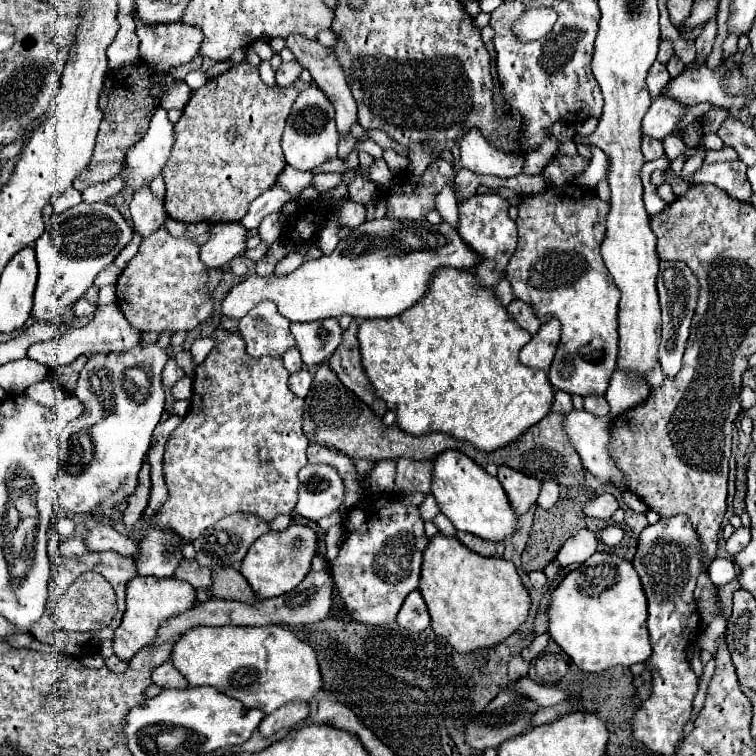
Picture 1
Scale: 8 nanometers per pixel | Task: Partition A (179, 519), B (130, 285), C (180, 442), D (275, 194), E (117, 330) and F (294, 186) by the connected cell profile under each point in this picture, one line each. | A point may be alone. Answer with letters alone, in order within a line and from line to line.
A C
B
D
E
F

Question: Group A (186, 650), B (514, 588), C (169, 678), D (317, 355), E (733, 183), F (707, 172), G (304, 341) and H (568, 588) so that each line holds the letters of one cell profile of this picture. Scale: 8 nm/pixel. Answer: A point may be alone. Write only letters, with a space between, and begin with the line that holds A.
A
B
C
D G
E F
H

